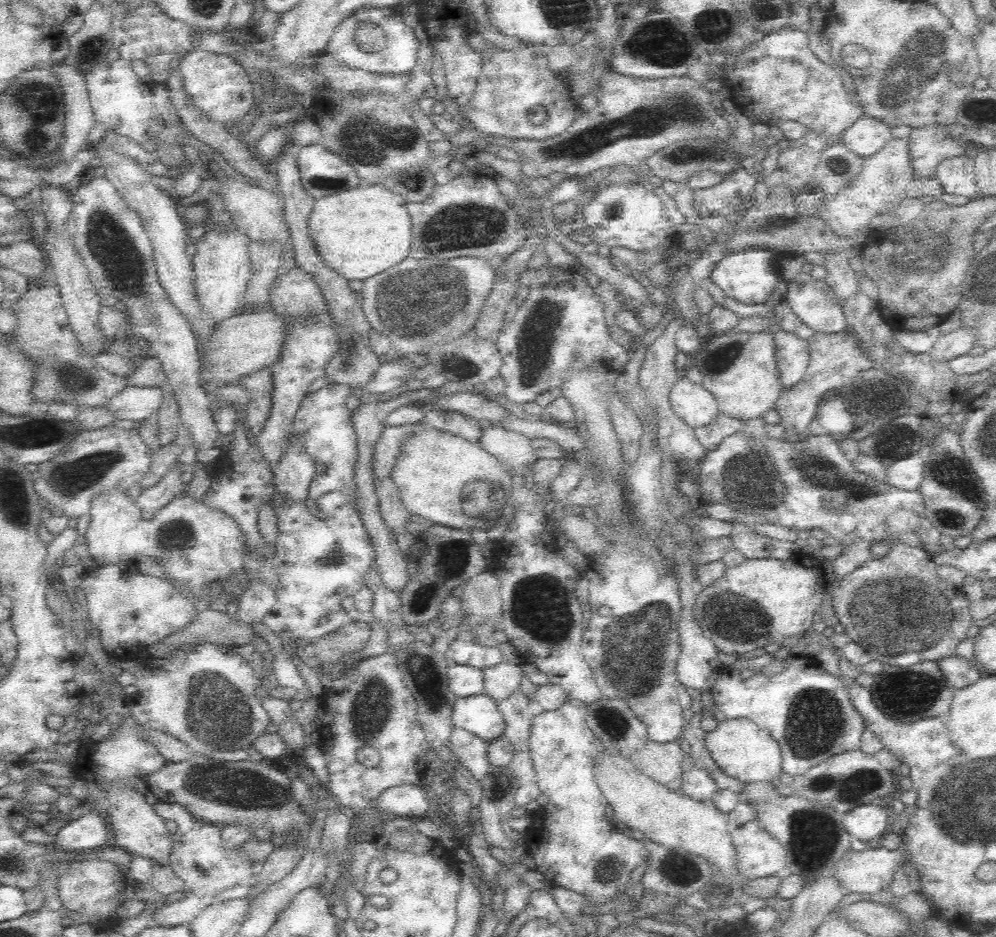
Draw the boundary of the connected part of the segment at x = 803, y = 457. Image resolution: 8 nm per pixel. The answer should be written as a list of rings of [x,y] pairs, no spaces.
[[[720,413],[710,424],[694,428],[694,432],[697,442],[706,452],[714,450],[724,438],[738,431],[762,440],[779,478],[786,484],[787,494],[774,509],[769,509],[759,520],[796,532],[819,529],[828,533],[830,542],[844,547],[844,555],[834,569],[834,578],[837,581],[872,559],[870,549],[873,543],[890,542],[894,539],[894,533],[887,523],[890,514],[906,508],[914,510],[918,519],[926,522],[924,498],[919,490],[909,492],[895,489],[895,486],[878,482],[868,474],[859,472],[853,462],[845,458],[840,444],[832,436],[810,436],[802,442],[788,442],[782,437],[770,437],[766,426],[763,417],[743,421]]]

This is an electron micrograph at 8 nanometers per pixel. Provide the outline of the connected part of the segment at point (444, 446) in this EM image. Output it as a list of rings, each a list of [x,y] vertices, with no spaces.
[[[420,426],[408,438],[404,438],[390,476],[396,484],[404,507],[421,523],[429,520],[434,525],[468,531],[472,528],[483,528],[486,532],[495,525],[499,526],[509,508],[511,476],[495,456],[482,450],[478,442],[464,440],[458,435],[452,436],[449,432],[437,428]]]

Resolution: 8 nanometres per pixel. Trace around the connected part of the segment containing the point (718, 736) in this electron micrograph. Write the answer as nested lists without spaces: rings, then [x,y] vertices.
[[[721,718],[716,728],[705,734],[705,746],[714,763],[740,782],[775,782],[781,774],[782,755],[778,742],[747,718]]]

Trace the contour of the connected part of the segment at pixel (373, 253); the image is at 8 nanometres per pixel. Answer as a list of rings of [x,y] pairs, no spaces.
[[[360,182],[358,188],[348,192],[330,192],[322,198],[316,199],[308,222],[308,232],[314,239],[316,251],[324,258],[326,266],[336,270],[347,281],[365,281],[367,278],[380,274],[388,268],[402,262],[409,255],[412,246],[410,228],[412,221],[406,210],[406,199],[400,194],[394,194],[384,186],[368,186]]]

